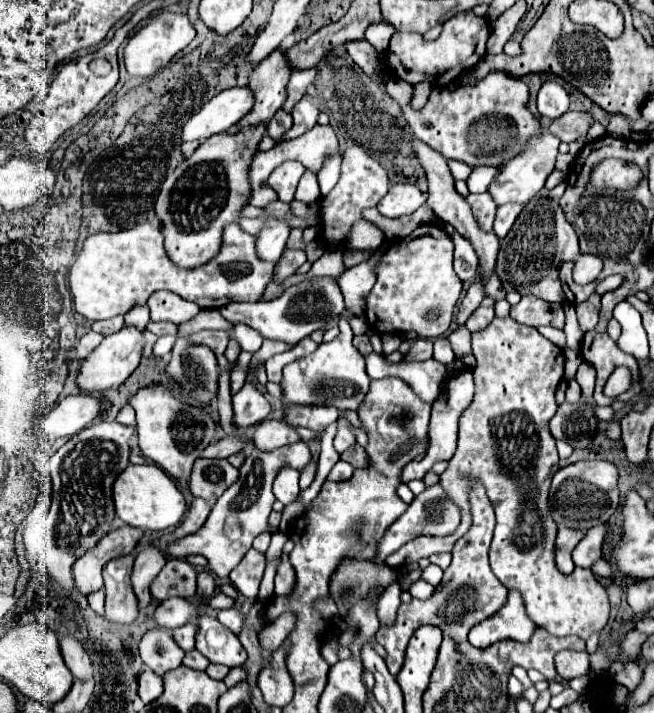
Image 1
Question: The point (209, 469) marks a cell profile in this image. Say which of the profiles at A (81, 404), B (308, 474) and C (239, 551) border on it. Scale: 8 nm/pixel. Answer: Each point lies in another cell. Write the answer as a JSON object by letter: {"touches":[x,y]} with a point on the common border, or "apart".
{"A":"apart","B":"apart","C":{"touches":[228,487]}}

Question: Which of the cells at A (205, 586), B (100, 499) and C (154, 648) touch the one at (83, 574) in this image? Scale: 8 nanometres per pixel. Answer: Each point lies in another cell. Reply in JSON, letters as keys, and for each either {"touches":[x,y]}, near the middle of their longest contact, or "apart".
{"A":"apart","B":{"touches":[89,549]},"C":"apart"}

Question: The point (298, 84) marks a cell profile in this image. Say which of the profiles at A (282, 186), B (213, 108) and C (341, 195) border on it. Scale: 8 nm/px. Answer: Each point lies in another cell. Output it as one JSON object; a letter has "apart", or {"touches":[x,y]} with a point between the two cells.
{"A":"apart","B":"apart","C":"apart"}

